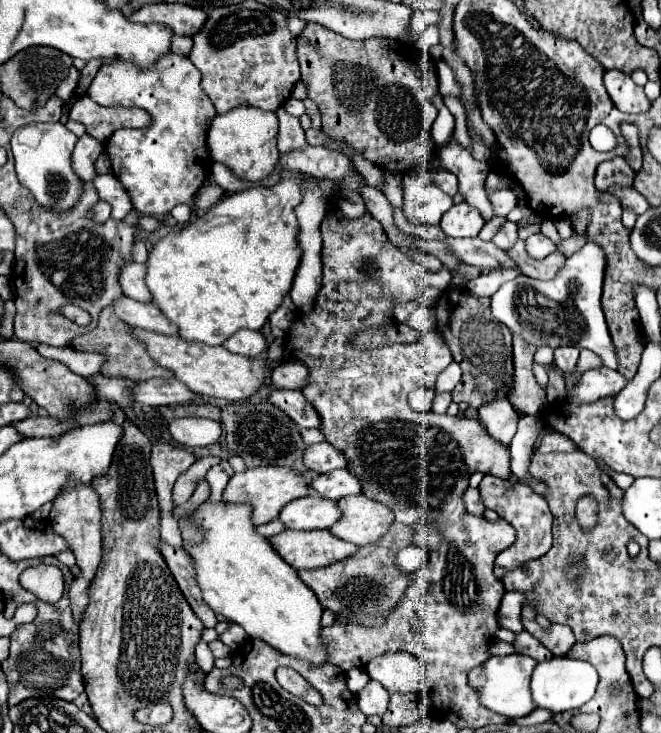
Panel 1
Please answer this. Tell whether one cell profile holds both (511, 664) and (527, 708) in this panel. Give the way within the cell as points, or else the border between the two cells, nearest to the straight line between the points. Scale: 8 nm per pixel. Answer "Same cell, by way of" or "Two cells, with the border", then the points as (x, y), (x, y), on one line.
Same cell, by way of (511, 686)

